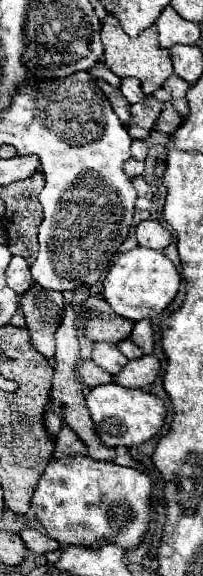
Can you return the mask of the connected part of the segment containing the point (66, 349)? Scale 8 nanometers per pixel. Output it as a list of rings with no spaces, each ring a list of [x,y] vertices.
[[[69,310],[69,314],[63,318],[59,330],[55,332],[55,340],[57,340],[57,350],[55,350],[55,356],[53,356],[53,380],[51,380],[51,392],[53,392],[53,410],[61,416],[61,420],[65,420],[65,424],[81,438],[81,442],[87,446],[89,450],[89,456],[93,460],[111,460],[115,458],[115,450],[101,444],[101,440],[97,438],[95,434],[95,428],[93,428],[93,420],[89,416],[89,410],[85,406],[85,396],[83,396],[83,388],[81,388],[81,382],[77,380],[77,374],[75,374],[75,368],[79,364],[79,340],[75,336],[75,328],[77,328],[77,320],[75,320],[75,314]]]

